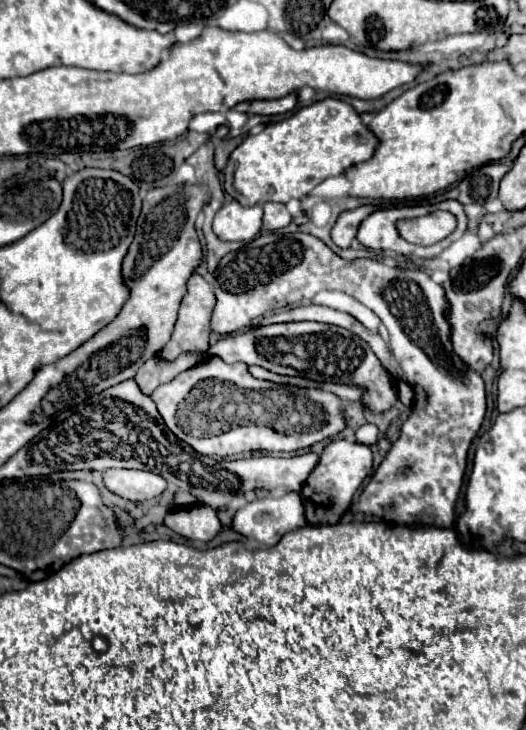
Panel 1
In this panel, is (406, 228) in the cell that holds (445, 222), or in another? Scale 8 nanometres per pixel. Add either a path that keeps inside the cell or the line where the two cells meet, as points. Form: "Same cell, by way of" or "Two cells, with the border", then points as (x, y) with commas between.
Same cell, by way of (426, 230)

